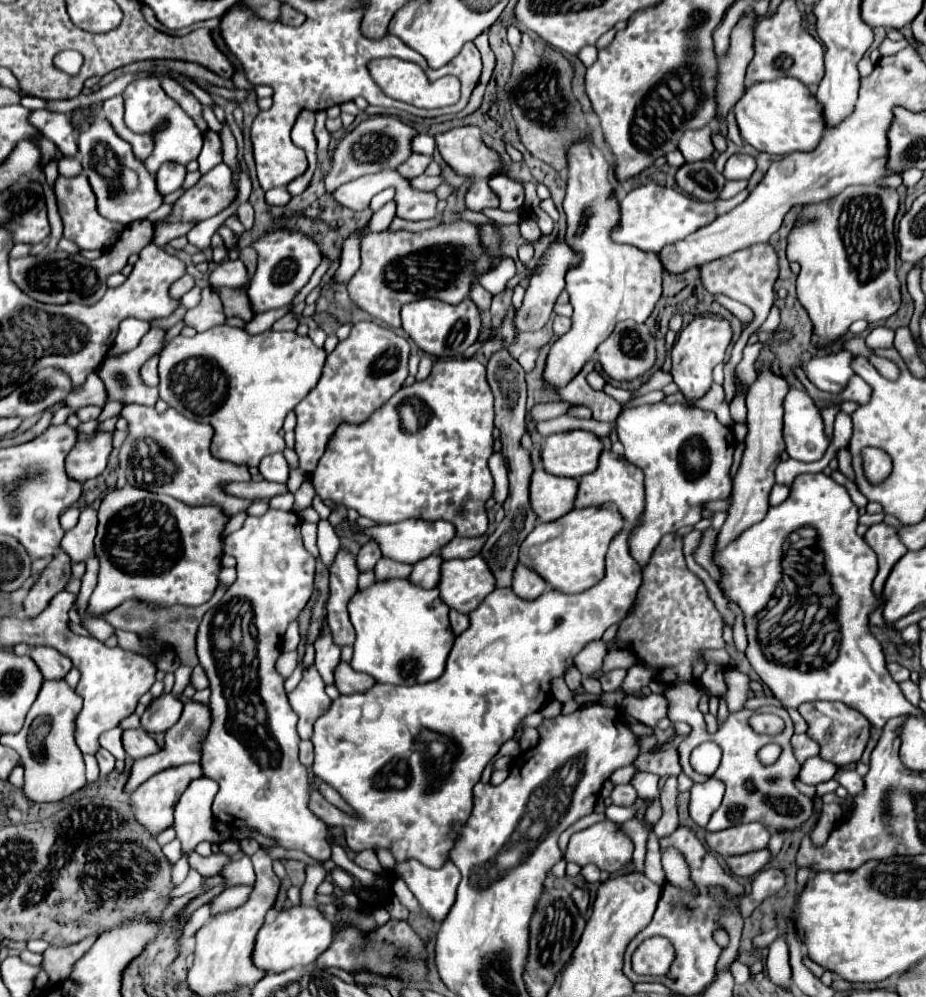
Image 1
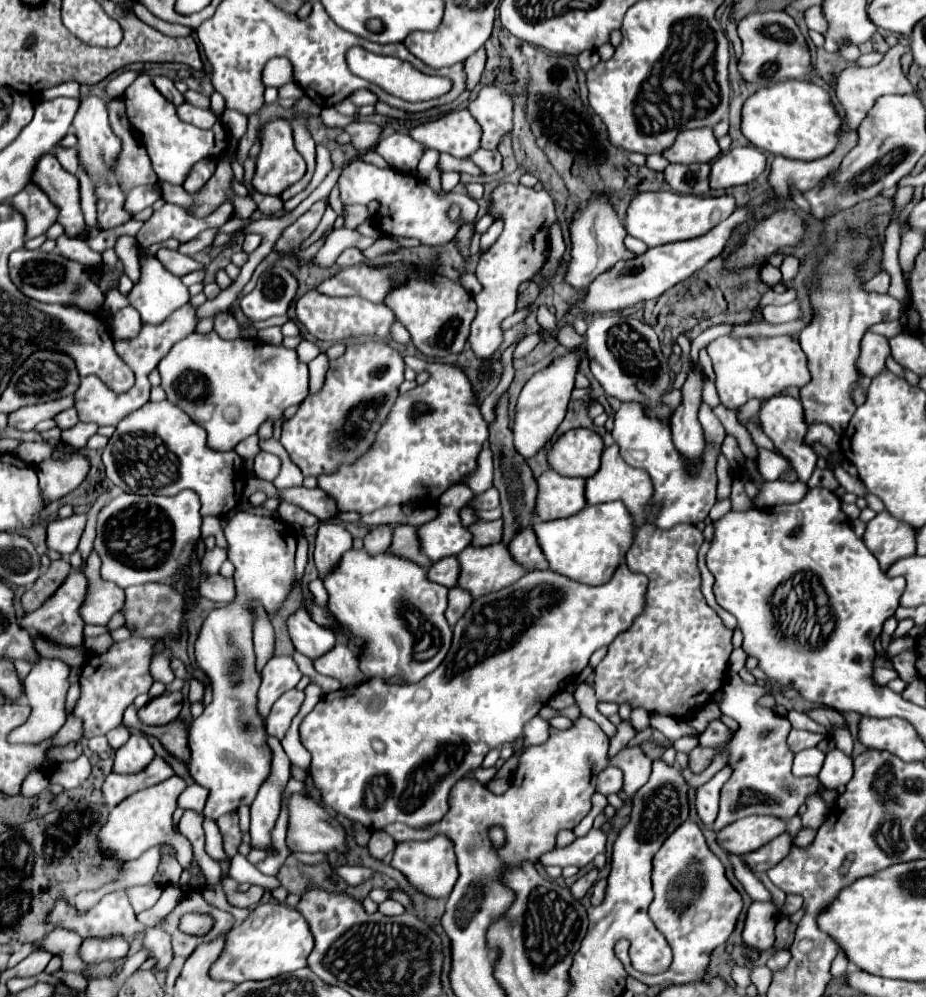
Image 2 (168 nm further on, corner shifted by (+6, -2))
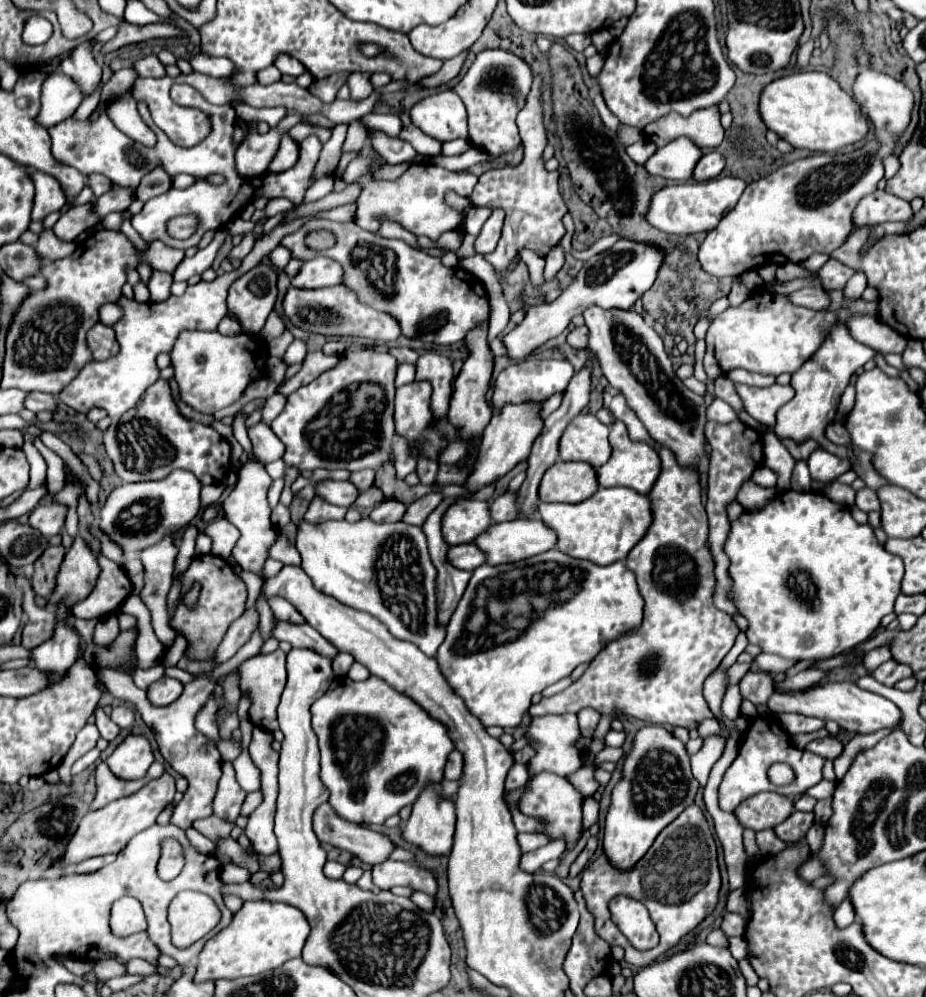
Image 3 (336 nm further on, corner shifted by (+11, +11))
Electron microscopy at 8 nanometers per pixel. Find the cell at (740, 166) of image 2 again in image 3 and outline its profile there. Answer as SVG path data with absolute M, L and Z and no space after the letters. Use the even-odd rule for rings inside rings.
M717 150L703 154L703 158L699 160L699 164L695 166L693 178L695 180L713 180L721 174L721 170L725 168L725 156L719 154Z

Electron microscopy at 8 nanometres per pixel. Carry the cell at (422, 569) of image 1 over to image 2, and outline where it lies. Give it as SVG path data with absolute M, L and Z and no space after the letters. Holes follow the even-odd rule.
M456 557L450 559L440 559L438 563L434 563L428 571L430 579L436 583L442 583L444 587L454 587L458 583L458 575L460 575L460 563Z

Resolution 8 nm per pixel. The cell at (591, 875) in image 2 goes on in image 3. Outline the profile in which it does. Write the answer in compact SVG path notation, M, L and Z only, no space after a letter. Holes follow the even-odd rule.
M589 838L589 842L587 842L587 846L585 846L585 850L577 856L577 860L571 864L571 872L569 872L569 876L571 878L575 878L585 866L587 866L587 862L591 860L591 856L593 856L593 852L595 852L595 848L597 848L597 840L595 838Z

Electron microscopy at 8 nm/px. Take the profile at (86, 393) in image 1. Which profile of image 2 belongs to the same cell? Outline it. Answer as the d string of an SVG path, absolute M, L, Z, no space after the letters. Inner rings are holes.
M74 397L56 399L50 403L38 403L38 405L26 405L8 415L8 427L20 429L20 431L32 431L40 421L52 419L58 411L70 409L74 405Z

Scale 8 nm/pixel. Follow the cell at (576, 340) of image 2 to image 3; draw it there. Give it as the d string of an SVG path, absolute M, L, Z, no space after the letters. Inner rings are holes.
M577 326L567 334L567 344L573 348L587 348L587 338L589 330L585 326Z

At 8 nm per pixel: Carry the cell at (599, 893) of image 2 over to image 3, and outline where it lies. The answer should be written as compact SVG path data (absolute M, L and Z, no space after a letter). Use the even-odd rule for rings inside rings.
M697 804L685 808L667 828L661 830L649 852L637 862L637 866L631 872L619 874L617 870L613 870L605 854L589 862L581 872L581 892L587 900L589 912L595 916L597 934L605 942L609 942L609 946L621 946L625 950L625 962L637 968L651 966L657 958L673 950L683 940L683 936L691 934L709 914L713 914L719 902L719 890L721 874L717 864L717 846L707 826L707 820ZM617 894L637 898L649 908L649 914L661 936L657 948L639 952L627 942L619 928L615 928L607 904Z

